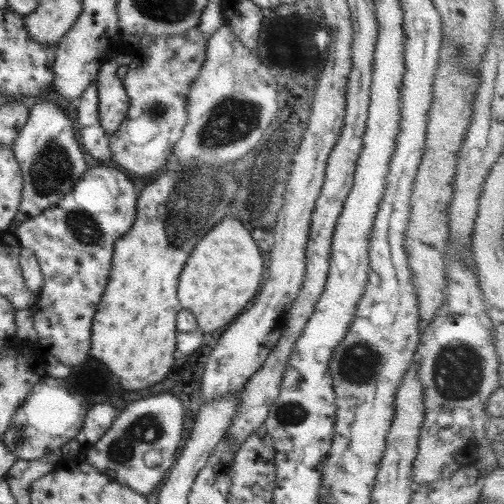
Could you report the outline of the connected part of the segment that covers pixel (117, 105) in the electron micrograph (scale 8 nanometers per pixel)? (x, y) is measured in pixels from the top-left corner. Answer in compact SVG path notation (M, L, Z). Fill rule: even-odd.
M110 59L102 63L95 84L99 98L100 125L108 135L118 130L130 107L130 98L122 79L116 75L120 63L119 60Z

